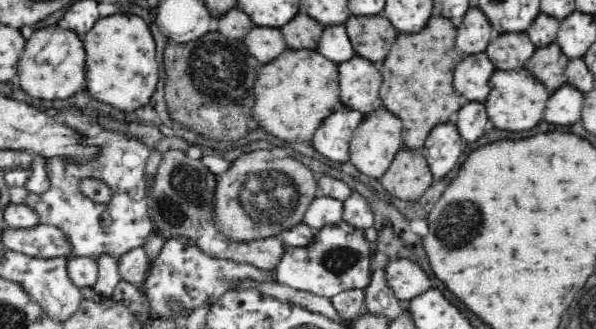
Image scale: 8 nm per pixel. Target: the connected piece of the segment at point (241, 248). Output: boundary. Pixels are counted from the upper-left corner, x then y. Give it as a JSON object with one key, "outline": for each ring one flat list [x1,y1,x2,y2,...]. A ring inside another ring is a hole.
{"outline":[[170,149,162,153,156,175,150,180,147,197,148,213,156,233,168,231,198,246,206,255,216,259,231,259,260,269,274,270,284,255,285,245,277,236,258,237,252,241,232,241,215,224,215,189,218,176,204,167,204,162,192,159,183,150]]}

